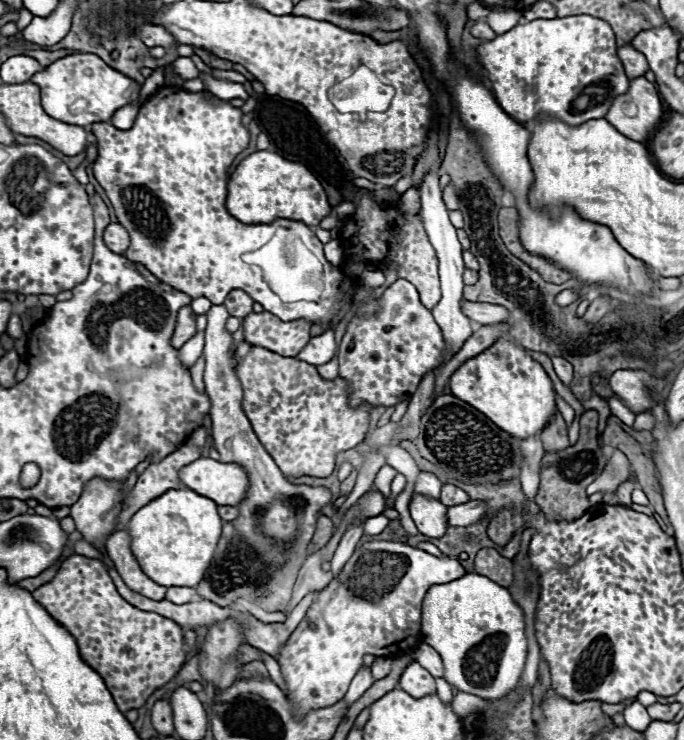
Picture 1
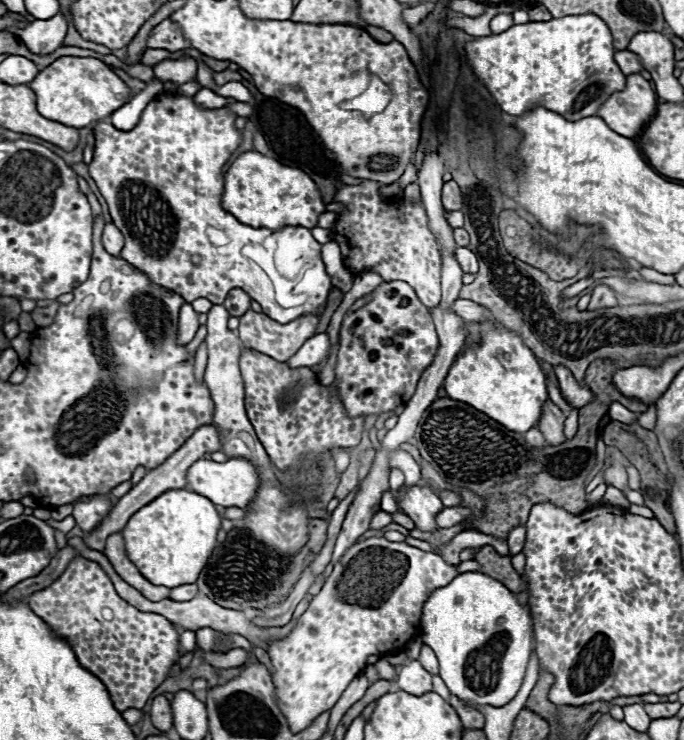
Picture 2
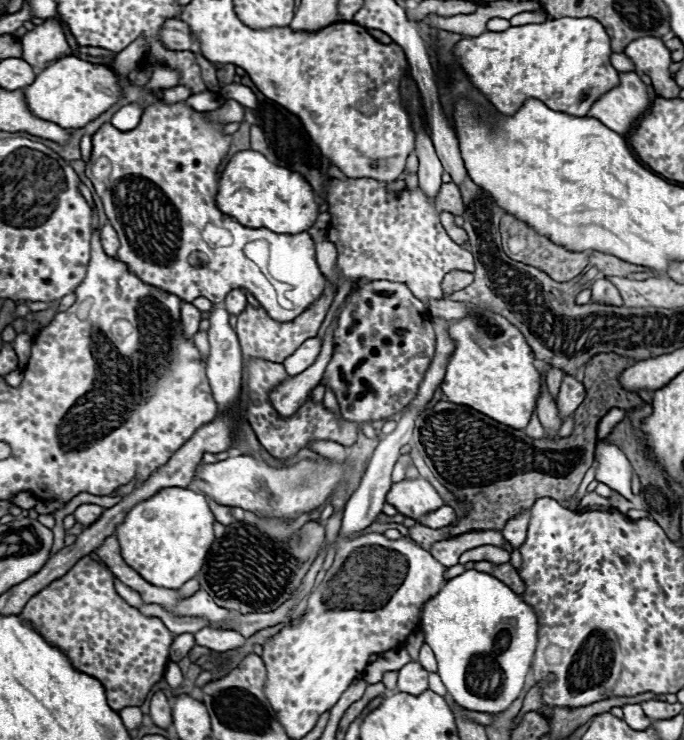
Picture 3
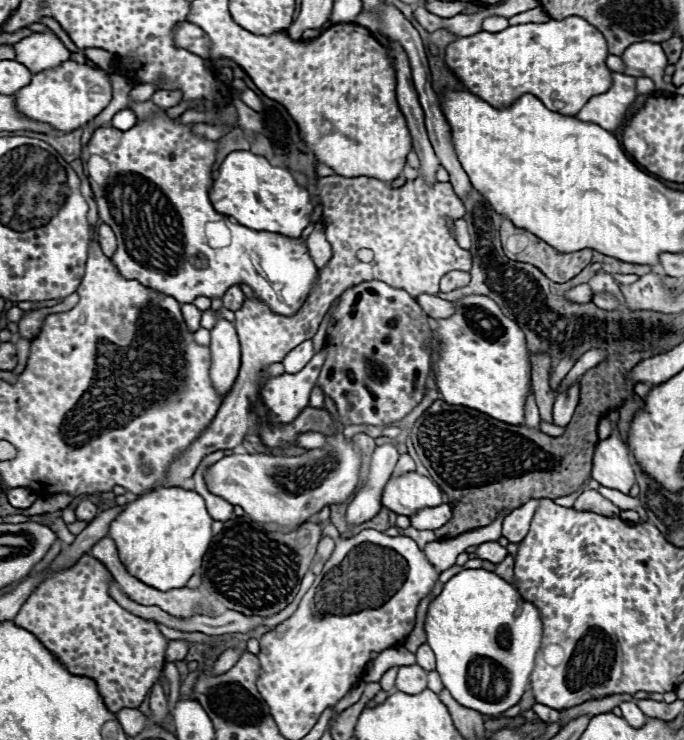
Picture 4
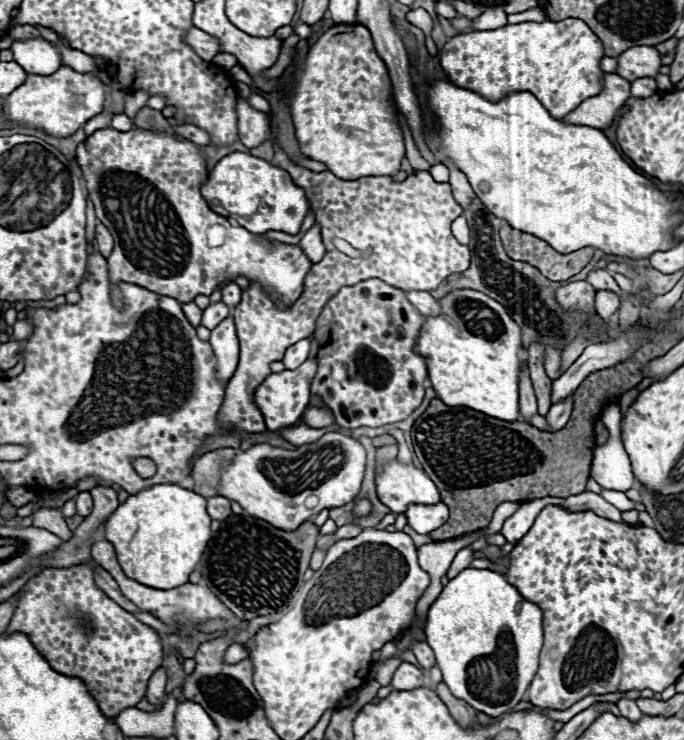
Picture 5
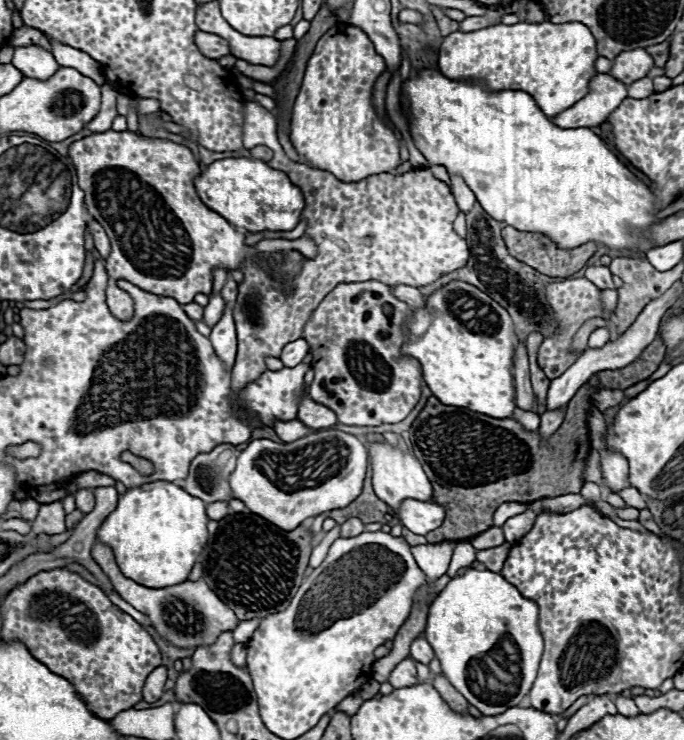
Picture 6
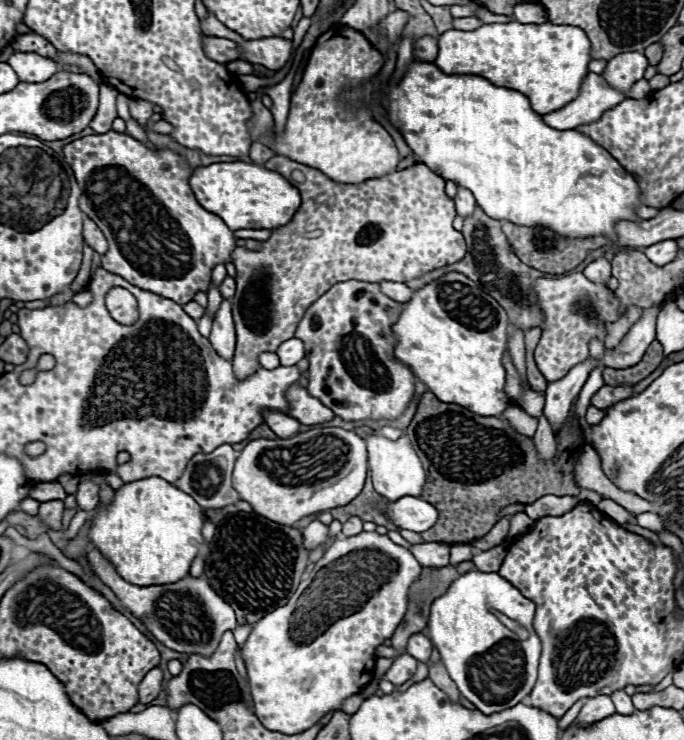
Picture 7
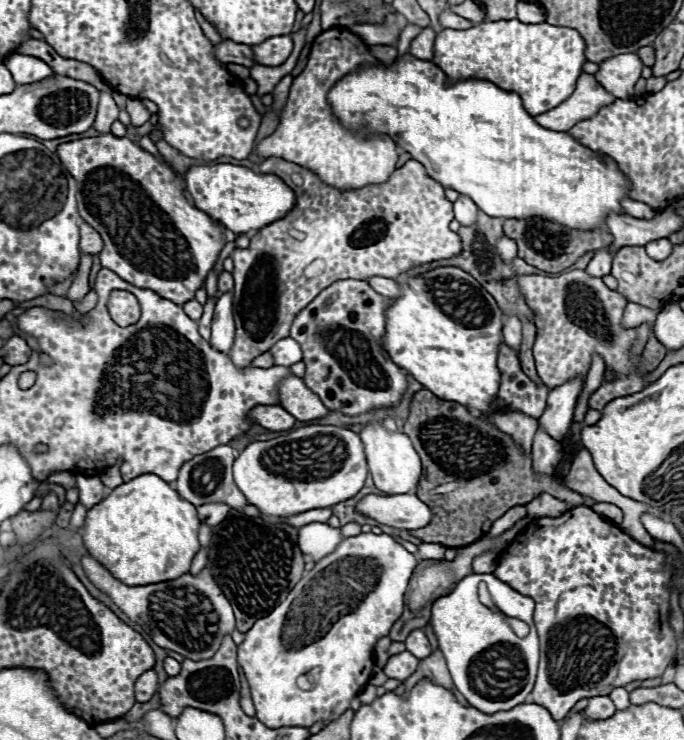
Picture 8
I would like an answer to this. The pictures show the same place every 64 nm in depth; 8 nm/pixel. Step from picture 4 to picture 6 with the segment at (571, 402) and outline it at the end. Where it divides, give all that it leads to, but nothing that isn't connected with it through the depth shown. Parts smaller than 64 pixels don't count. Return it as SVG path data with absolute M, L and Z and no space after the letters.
M558 408L554 412L548 412L548 414L542 414L542 422L540 422L540 428L538 432L542 434L542 438L548 438L550 434L554 434L562 422L564 422L564 414L566 414L566 408Z

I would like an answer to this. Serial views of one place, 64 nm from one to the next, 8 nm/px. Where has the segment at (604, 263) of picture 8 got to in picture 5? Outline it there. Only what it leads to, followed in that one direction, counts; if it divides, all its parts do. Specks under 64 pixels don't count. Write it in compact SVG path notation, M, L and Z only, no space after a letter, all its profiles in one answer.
M592 270L586 278L596 290L610 290L610 292L616 292L618 296L622 296L622 290L618 288L618 284L614 282L614 278L606 272L606 270Z

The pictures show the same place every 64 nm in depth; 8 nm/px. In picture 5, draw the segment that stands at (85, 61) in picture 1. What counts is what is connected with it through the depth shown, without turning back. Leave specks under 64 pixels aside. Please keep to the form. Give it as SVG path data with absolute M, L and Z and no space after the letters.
M62 66L50 76L28 76L28 80L6 96L4 112L6 118L16 124L34 126L50 136L66 138L82 128L90 118L104 110L106 84L94 74L80 74L70 66Z

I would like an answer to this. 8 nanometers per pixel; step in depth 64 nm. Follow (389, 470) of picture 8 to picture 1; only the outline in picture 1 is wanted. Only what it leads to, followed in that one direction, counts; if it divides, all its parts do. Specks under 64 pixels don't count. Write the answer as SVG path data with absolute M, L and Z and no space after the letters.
M414 496L410 502L410 514L416 522L420 534L428 538L442 538L448 530L446 524L448 506L438 500L430 500L426 496Z

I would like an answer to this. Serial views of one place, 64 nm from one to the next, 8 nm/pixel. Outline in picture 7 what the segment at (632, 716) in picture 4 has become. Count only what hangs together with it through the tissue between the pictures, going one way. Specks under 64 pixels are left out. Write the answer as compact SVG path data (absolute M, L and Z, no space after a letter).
M624 690L614 692L614 694L612 694L612 700L614 700L614 704L616 704L616 712L618 712L618 714L626 714L626 716L628 716L628 714L634 714L634 712L636 712L630 696L628 696Z

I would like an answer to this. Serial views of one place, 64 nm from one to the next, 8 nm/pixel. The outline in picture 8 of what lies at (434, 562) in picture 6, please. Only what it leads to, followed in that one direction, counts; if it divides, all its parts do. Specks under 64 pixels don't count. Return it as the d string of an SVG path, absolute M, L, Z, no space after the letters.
M420 544L418 546L418 558L420 560L444 560L446 548L442 544Z

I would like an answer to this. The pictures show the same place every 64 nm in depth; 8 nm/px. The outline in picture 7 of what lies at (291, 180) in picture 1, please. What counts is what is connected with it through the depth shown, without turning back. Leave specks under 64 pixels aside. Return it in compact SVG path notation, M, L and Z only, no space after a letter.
M216 162L200 166L190 176L196 200L212 214L220 216L230 230L274 230L288 224L300 208L300 192L278 172L254 162Z

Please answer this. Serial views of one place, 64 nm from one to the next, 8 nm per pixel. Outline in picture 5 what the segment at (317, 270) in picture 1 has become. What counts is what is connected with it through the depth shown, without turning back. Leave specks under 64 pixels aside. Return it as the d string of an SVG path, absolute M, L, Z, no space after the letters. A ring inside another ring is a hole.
M104 128L104 130L96 130L92 136L86 138L86 142L78 146L76 160L82 168L82 178L86 180L86 186L90 192L88 198L94 202L96 218L114 236L114 250L108 256L110 280L114 284L134 282L156 294L176 298L180 304L188 304L200 294L210 296L214 290L222 288L224 282L232 282L238 276L244 276L250 282L256 282L262 288L266 288L270 298L278 306L284 306L284 308L294 304L294 300L298 300L298 296L302 294L304 278L308 276L312 262L304 258L304 252L300 250L300 246L256 236L242 226L232 226L228 218L210 210L204 196L200 194L200 188L208 178L206 156L202 152L202 146L184 138L178 140L174 134L160 132L160 130L152 132L152 130L132 128L128 132L118 132L114 128ZM92 158L98 158L104 162L106 176L102 176L100 182L90 170ZM212 224L222 224L225 228L224 246L210 247L208 245L207 232Z

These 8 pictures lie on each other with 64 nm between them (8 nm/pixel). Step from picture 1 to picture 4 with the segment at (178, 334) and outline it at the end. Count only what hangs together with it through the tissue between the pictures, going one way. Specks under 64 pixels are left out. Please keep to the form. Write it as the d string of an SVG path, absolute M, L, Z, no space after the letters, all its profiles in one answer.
M182 304L182 316L184 316L184 322L190 328L190 332L196 332L200 328L202 310L198 310L194 304Z

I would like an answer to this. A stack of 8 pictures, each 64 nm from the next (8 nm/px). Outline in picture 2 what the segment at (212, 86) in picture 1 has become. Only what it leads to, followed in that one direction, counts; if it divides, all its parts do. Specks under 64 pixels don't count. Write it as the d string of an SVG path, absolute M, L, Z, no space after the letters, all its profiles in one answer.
M228 82L224 86L218 86L216 94L224 96L224 98L234 98L238 102L252 102L252 96L250 96L248 88L242 86L240 82Z

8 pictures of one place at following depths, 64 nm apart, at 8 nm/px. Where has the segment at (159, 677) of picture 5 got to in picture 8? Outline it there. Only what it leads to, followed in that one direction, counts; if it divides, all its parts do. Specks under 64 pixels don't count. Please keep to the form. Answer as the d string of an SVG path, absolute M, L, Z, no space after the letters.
M154 670L144 672L138 680L136 680L136 700L138 702L148 702L156 692L158 692L158 674Z

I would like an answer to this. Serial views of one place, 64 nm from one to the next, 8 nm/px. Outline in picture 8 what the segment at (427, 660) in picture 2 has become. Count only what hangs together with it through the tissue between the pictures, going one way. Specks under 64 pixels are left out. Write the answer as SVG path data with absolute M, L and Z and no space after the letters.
M414 630L414 632L410 632L410 636L406 638L406 650L408 652L412 652L418 660L424 660L426 656L430 656L430 642L428 642L428 638L426 638L426 634L422 632L422 630Z

